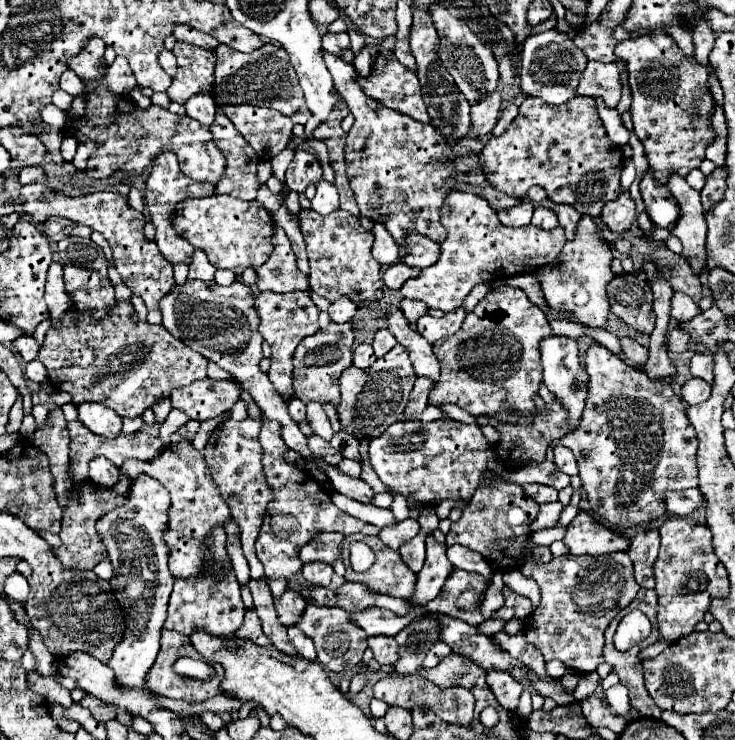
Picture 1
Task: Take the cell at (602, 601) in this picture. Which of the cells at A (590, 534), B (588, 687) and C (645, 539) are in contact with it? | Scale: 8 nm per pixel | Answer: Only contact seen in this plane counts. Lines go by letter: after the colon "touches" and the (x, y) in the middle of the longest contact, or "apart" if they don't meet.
A: touches (597, 554)
B: touches (587, 673)
C: touches (633, 569)

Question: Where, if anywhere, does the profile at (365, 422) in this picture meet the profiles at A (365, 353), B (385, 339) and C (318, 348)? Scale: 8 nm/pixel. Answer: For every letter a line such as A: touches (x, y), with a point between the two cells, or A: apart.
A: touches (363, 368)
B: touches (388, 351)
C: touches (338, 383)

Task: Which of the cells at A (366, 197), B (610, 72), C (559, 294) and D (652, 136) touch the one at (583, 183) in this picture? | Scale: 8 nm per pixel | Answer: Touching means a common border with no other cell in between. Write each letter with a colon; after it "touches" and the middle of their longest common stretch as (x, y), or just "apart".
A: touches (491, 184)
B: touches (585, 96)
C: touches (589, 214)
D: apart

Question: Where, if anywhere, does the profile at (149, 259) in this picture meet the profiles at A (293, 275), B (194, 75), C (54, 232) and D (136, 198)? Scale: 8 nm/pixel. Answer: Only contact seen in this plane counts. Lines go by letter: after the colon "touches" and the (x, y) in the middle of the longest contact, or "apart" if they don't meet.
A: apart
B: apart
C: touches (70, 220)
D: touches (132, 207)

